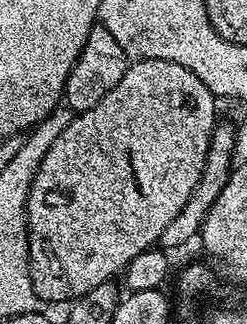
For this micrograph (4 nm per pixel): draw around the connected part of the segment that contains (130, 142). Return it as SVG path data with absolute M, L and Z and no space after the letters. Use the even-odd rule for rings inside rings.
M164 59L130 61L124 71L124 79L120 79L120 83L116 83L116 87L112 87L112 91L108 91L108 95L104 95L104 99L100 99L100 103L96 103L96 107L75 115L72 123L68 123L68 127L64 127L64 131L60 131L60 135L56 135L56 143L52 143L52 147L48 147L48 155L44 155L44 163L40 163L40 167L32 179L32 187L28 191L26 200L26 234L30 252L30 274L32 275L32 287L41 301L44 303L50 303L50 301L73 303L78 298L88 295L88 291L92 291L92 287L100 287L100 283L117 278L117 273L119 276L125 270L126 265L132 263L132 259L136 259L136 255L158 245L164 227L168 227L168 223L172 223L172 219L176 219L176 215L180 215L184 203L188 203L188 195L192 195L192 187L196 187L196 183L200 183L200 171L204 171L208 143L212 139L212 131L216 124L214 104L216 104L214 93L208 91L208 87L204 87L204 83L200 83L200 79L196 79L196 75L192 75L192 71L188 71L188 67L180 67L180 63L172 63Z

